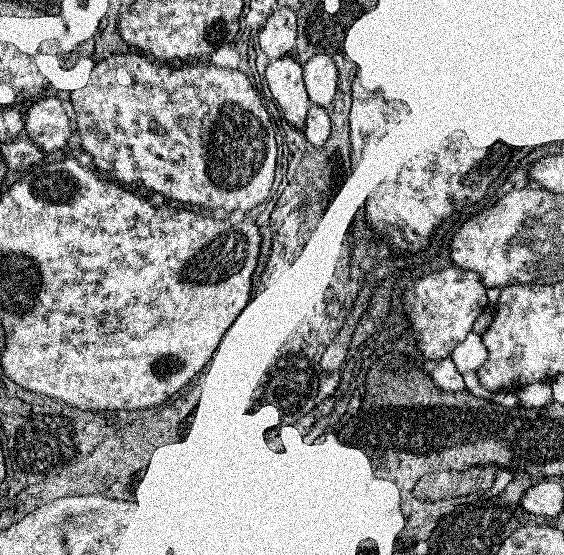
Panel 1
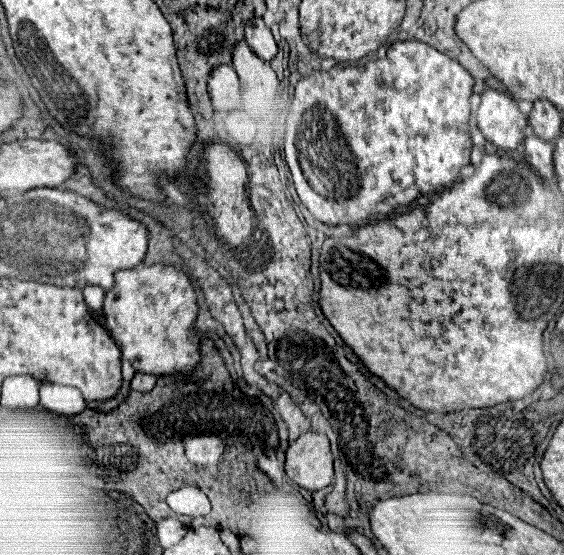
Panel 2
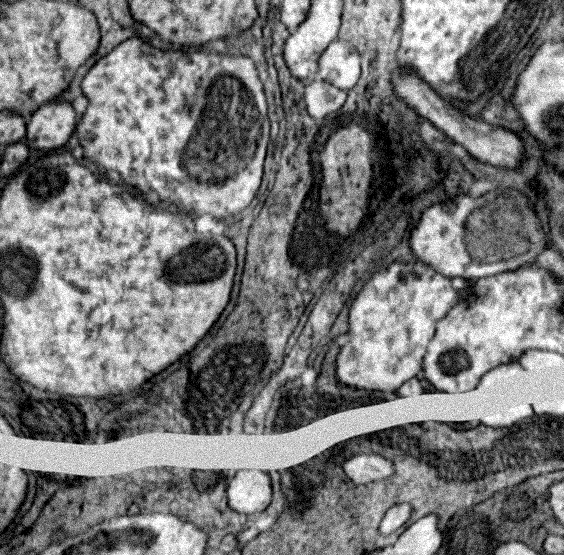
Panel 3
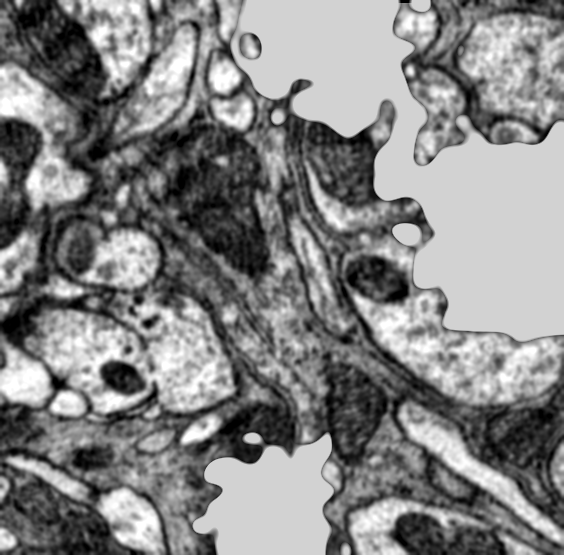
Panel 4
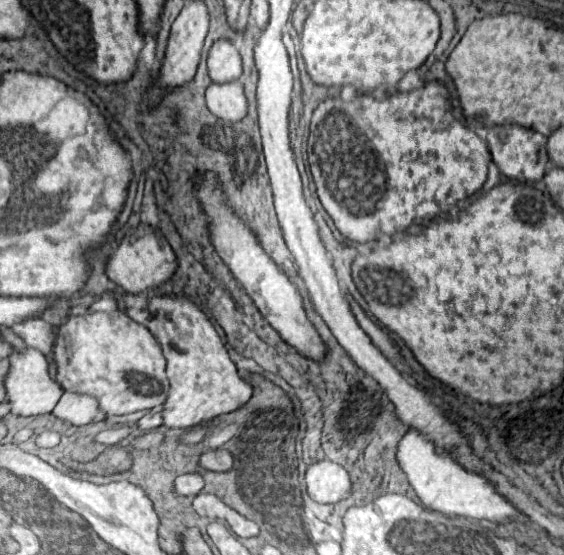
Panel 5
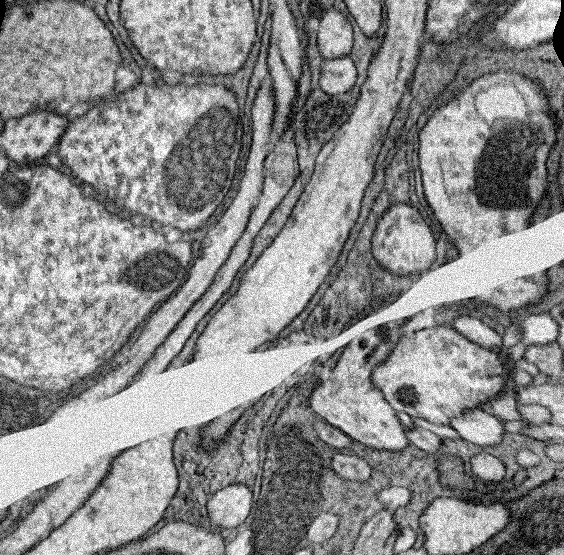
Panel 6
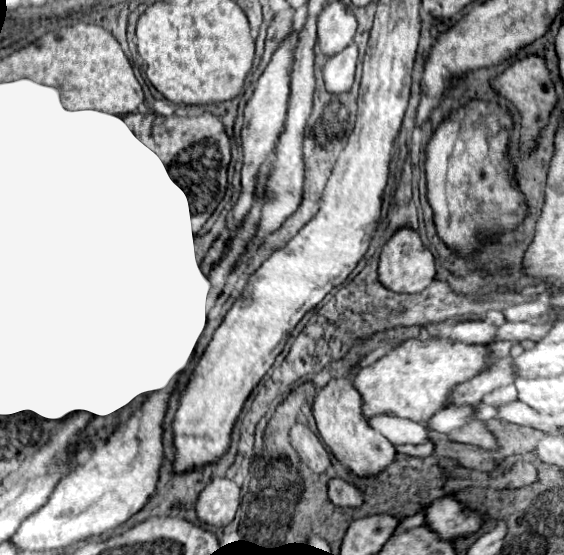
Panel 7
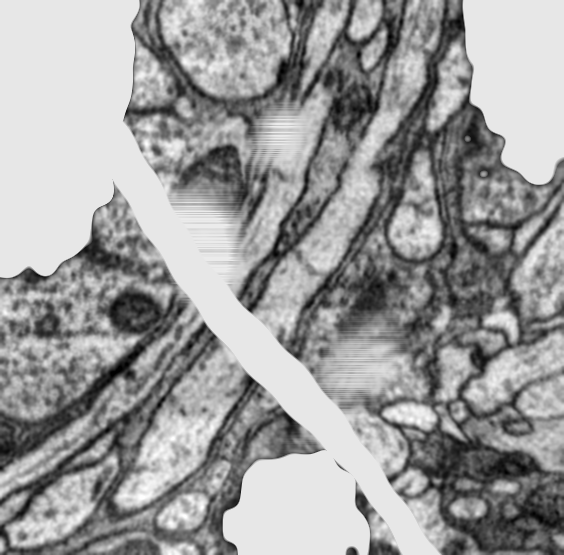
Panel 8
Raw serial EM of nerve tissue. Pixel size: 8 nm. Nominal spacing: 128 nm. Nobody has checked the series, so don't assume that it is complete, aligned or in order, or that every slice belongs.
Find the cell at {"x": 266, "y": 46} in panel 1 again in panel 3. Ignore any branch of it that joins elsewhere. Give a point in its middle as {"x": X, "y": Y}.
{"x": 297, "y": 0}

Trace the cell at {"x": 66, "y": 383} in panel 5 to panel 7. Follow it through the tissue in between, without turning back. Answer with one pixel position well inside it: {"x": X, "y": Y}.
{"x": 413, "y": 380}

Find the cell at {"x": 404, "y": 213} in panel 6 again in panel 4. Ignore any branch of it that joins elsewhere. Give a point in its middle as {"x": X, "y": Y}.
{"x": 127, "y": 258}

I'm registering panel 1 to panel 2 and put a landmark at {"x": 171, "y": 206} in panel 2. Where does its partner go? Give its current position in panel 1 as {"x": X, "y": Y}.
{"x": 412, "y": 210}

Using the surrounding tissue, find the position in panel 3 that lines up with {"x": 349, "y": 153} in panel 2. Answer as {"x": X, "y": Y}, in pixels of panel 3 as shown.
{"x": 203, "y": 130}

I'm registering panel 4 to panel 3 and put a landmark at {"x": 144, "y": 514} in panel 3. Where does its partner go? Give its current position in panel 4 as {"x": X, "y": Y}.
{"x": 420, "y": 498}

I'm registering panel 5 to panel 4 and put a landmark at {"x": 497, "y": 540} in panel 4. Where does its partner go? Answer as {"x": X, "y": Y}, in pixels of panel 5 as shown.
{"x": 497, "y": 540}

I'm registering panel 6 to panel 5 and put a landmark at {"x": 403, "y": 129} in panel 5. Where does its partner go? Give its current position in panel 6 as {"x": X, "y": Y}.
{"x": 151, "y": 108}

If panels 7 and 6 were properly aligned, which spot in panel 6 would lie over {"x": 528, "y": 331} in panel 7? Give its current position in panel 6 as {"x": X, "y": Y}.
{"x": 530, "y": 353}

